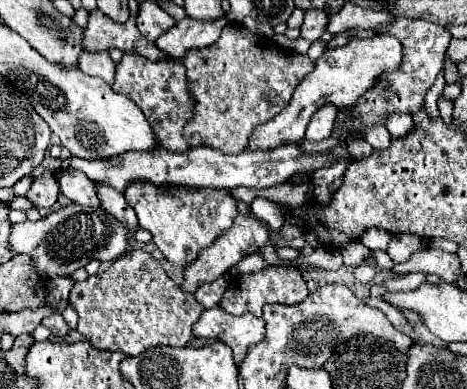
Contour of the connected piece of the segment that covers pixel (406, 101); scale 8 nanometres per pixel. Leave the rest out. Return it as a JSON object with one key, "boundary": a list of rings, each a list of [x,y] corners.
{"boundary":[[[403,16],[399,20],[395,20],[395,24],[391,24],[387,28],[379,28],[375,32],[377,34],[389,32],[401,40],[403,64],[397,72],[383,74],[377,80],[377,84],[365,96],[361,96],[361,100],[357,104],[353,104],[353,112],[355,112],[357,120],[353,122],[351,132],[359,130],[363,126],[371,126],[371,124],[383,124],[385,116],[391,112],[409,112],[409,114],[417,112],[423,106],[427,90],[433,86],[435,78],[443,70],[445,50],[451,42],[451,34],[443,26],[431,24],[427,20],[403,20]]]}

